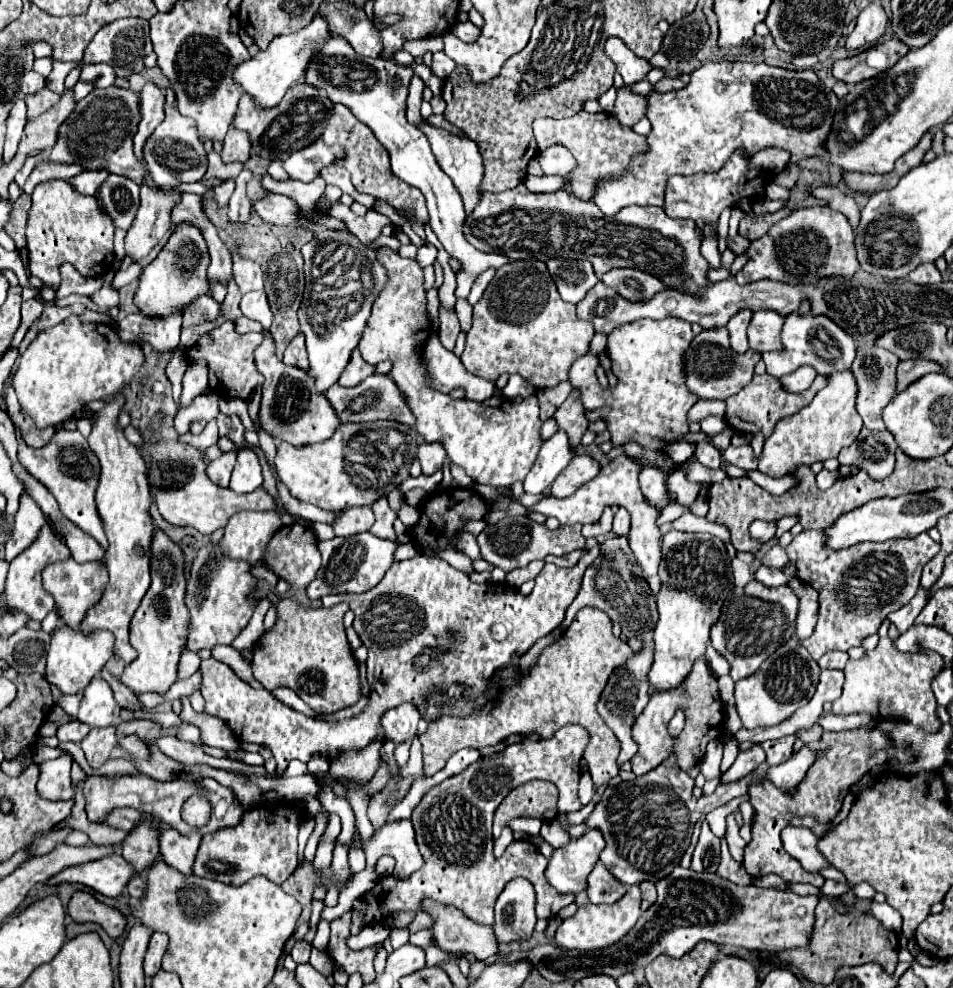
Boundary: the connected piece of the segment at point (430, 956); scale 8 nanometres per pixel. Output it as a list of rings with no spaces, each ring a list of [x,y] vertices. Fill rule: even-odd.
[[[425,946],[425,956],[427,956],[427,964],[439,964],[441,960],[447,960],[449,956],[443,950],[437,950],[435,946]]]

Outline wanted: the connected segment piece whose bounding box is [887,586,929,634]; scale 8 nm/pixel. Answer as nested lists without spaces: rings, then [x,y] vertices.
[[[919,586],[919,590],[917,590],[917,594],[913,596],[913,600],[911,600],[909,604],[905,604],[903,608],[899,608],[897,612],[889,614],[887,618],[899,628],[901,634],[905,634],[905,632],[911,628],[911,624],[915,622],[917,614],[919,614],[919,612],[923,610],[923,606],[927,604],[927,600],[929,600],[929,590],[925,590],[925,588]]]

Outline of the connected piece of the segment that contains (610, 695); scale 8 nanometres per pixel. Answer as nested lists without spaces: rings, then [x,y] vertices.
[[[647,644],[635,652],[623,666],[615,668],[613,674],[609,676],[607,680],[607,686],[605,690],[601,692],[601,698],[597,702],[597,712],[599,716],[605,720],[605,724],[613,730],[613,734],[617,736],[617,740],[621,742],[621,754],[617,758],[617,764],[623,764],[627,760],[631,760],[637,752],[637,744],[633,744],[631,740],[631,728],[633,728],[633,722],[635,718],[643,712],[643,708],[647,706],[649,702],[649,684],[645,680],[647,672],[649,672],[649,666],[653,664],[653,648],[649,648]]]

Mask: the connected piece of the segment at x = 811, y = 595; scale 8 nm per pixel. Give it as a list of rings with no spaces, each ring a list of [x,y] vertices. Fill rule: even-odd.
[[[795,578],[789,580],[787,586],[799,598],[799,610],[797,610],[797,620],[795,620],[797,638],[809,638],[817,622],[817,590],[809,588],[809,584],[803,584],[801,580],[795,580]]]

